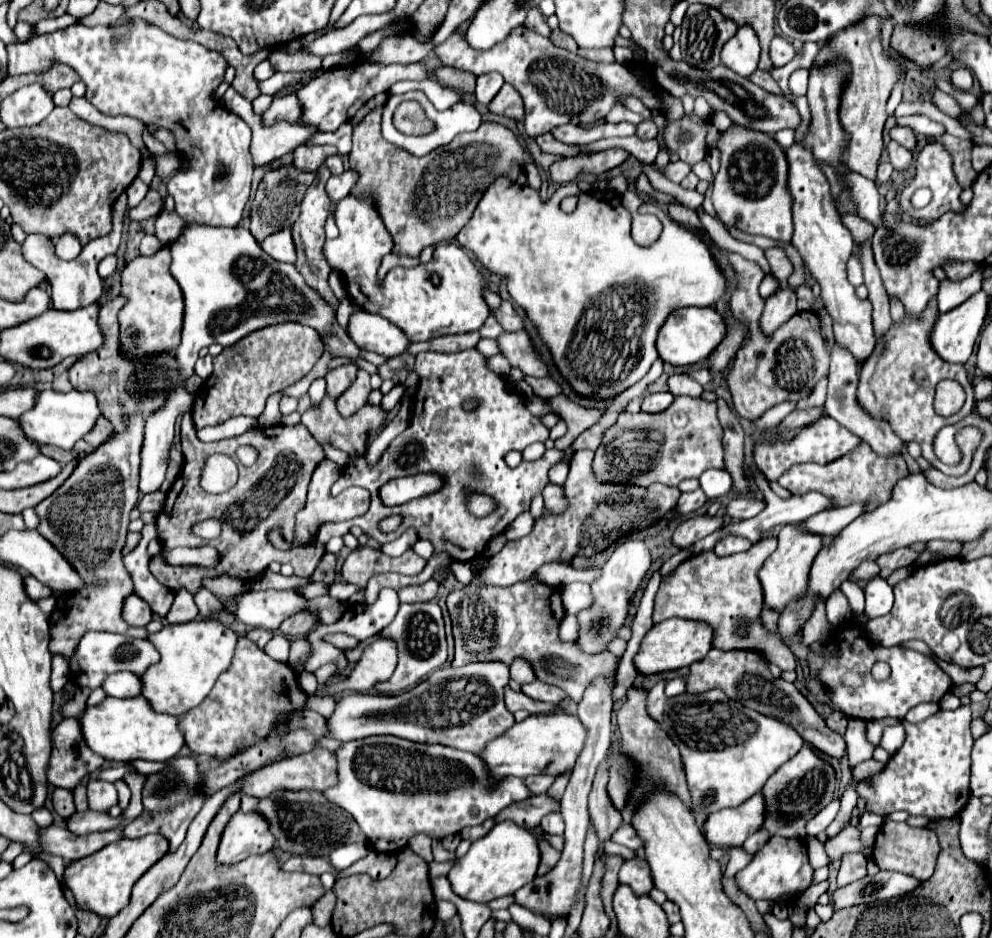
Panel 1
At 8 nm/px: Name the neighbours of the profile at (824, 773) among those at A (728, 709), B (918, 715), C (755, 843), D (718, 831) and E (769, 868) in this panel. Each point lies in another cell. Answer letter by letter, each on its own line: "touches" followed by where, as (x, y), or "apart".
A: touches (780, 766)
B: apart
C: touches (766, 831)
D: touches (765, 809)
E: touches (787, 837)

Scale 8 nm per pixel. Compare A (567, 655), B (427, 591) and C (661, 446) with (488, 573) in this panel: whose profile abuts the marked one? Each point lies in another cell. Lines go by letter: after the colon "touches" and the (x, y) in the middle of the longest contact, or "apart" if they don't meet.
A: touches (508, 586)
B: apart
C: touches (625, 483)

